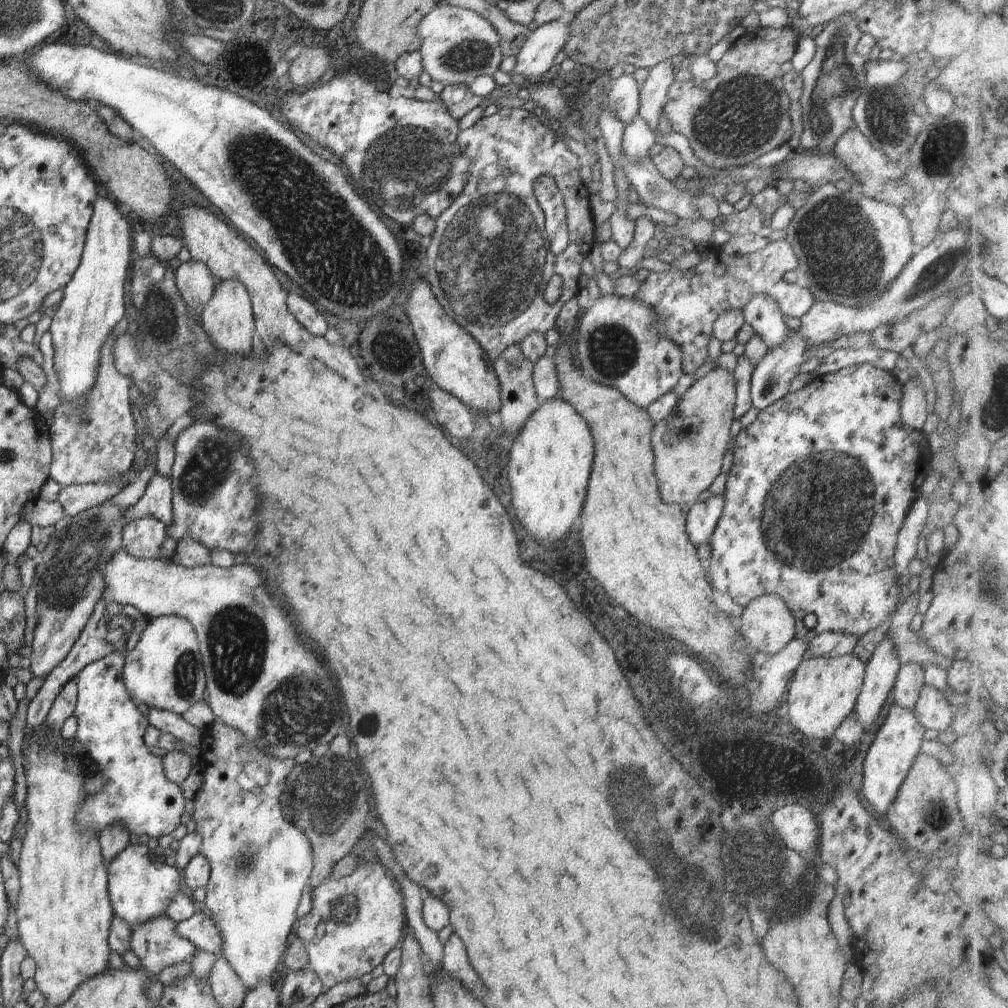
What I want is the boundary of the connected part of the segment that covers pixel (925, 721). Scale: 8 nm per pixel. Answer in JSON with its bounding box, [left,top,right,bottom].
[913,684,953,737]

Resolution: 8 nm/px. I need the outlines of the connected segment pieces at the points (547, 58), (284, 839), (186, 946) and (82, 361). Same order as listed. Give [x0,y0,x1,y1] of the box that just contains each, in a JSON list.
[[512,20,568,81],[193,718,313,990],[130,916,198,977],[49,196,132,403]]

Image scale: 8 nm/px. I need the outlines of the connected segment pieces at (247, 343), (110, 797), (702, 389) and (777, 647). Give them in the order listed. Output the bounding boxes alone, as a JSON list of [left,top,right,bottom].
[[201,281,255,354],[75,650,185,841],[651,368,737,504],[738,594,795,654]]

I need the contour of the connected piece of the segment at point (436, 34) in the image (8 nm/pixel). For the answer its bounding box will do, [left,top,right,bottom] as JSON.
[418,2,504,86]

